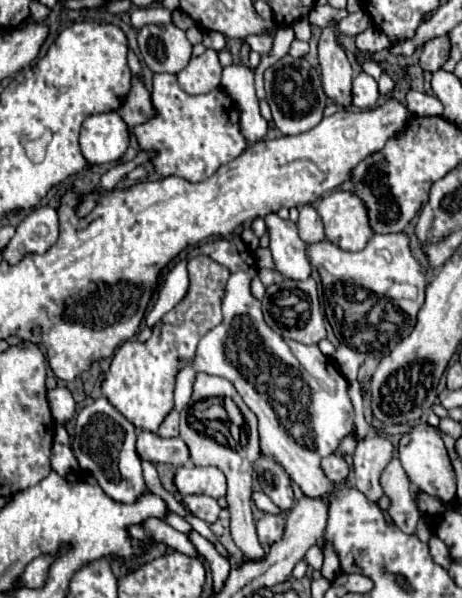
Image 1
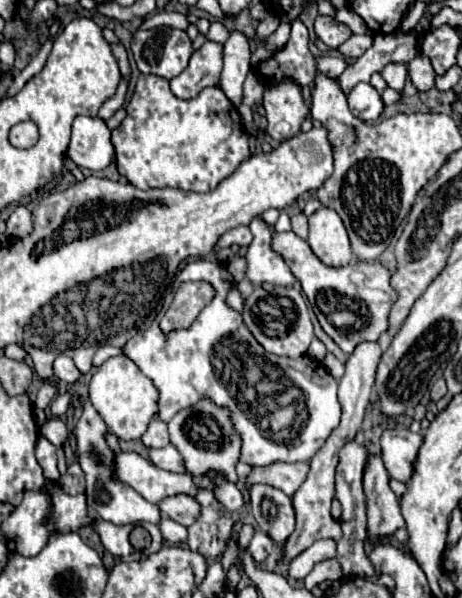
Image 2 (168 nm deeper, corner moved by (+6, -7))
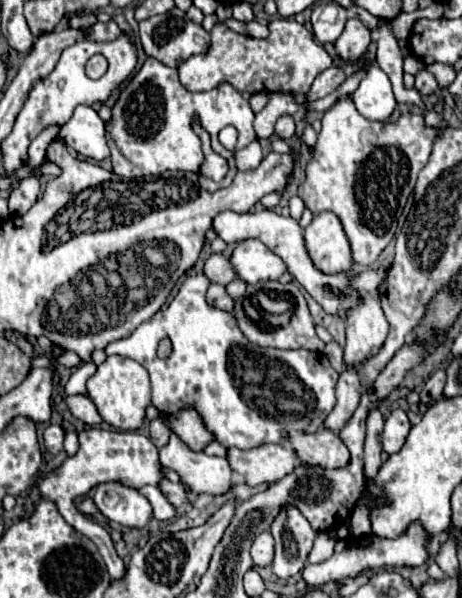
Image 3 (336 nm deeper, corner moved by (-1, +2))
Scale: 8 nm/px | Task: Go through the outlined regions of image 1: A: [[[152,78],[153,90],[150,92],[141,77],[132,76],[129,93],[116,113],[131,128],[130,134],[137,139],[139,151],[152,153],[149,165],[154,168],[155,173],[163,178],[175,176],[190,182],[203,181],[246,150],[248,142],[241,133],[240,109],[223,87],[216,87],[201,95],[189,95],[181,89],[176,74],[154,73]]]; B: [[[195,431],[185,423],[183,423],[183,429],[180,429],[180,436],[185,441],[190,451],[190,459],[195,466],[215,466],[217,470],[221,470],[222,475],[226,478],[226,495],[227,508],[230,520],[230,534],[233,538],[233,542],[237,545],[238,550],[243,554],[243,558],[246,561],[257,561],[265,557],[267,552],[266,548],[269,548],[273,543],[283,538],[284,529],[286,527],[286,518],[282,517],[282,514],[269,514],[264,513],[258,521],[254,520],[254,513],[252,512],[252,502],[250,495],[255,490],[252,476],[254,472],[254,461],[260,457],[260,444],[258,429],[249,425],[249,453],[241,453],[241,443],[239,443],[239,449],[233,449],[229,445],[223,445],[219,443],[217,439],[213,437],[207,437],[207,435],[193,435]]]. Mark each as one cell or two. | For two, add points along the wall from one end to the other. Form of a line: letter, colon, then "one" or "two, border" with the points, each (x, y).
A: two, border (150, 92), (149, 102), (152, 105), (152, 115), (143, 122), (137, 123), (131, 129)
B: two, border (256, 521), (256, 535), (265, 548)

